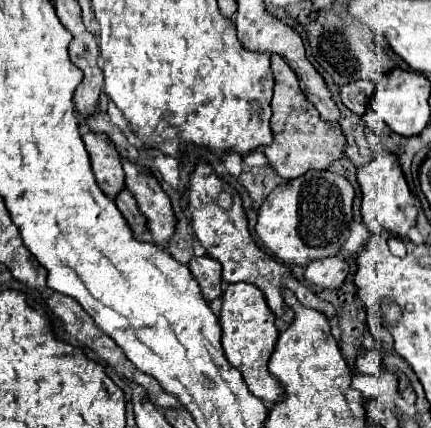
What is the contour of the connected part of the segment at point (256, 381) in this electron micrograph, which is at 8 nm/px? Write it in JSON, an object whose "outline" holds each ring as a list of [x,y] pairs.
{"outline":[[[230,283],[222,295],[222,311],[220,311],[220,327],[222,327],[222,347],[226,353],[226,359],[232,367],[236,367],[248,389],[266,405],[276,403],[280,399],[282,387],[276,383],[276,379],[268,373],[268,359],[274,351],[274,343],[278,339],[278,327],[276,327],[276,315],[268,309],[264,301],[264,293],[256,289],[256,285],[246,283]]]}

